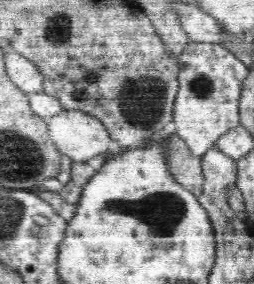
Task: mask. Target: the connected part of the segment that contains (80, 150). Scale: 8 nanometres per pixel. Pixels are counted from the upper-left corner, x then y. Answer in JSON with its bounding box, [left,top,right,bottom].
[47,108,112,162]

